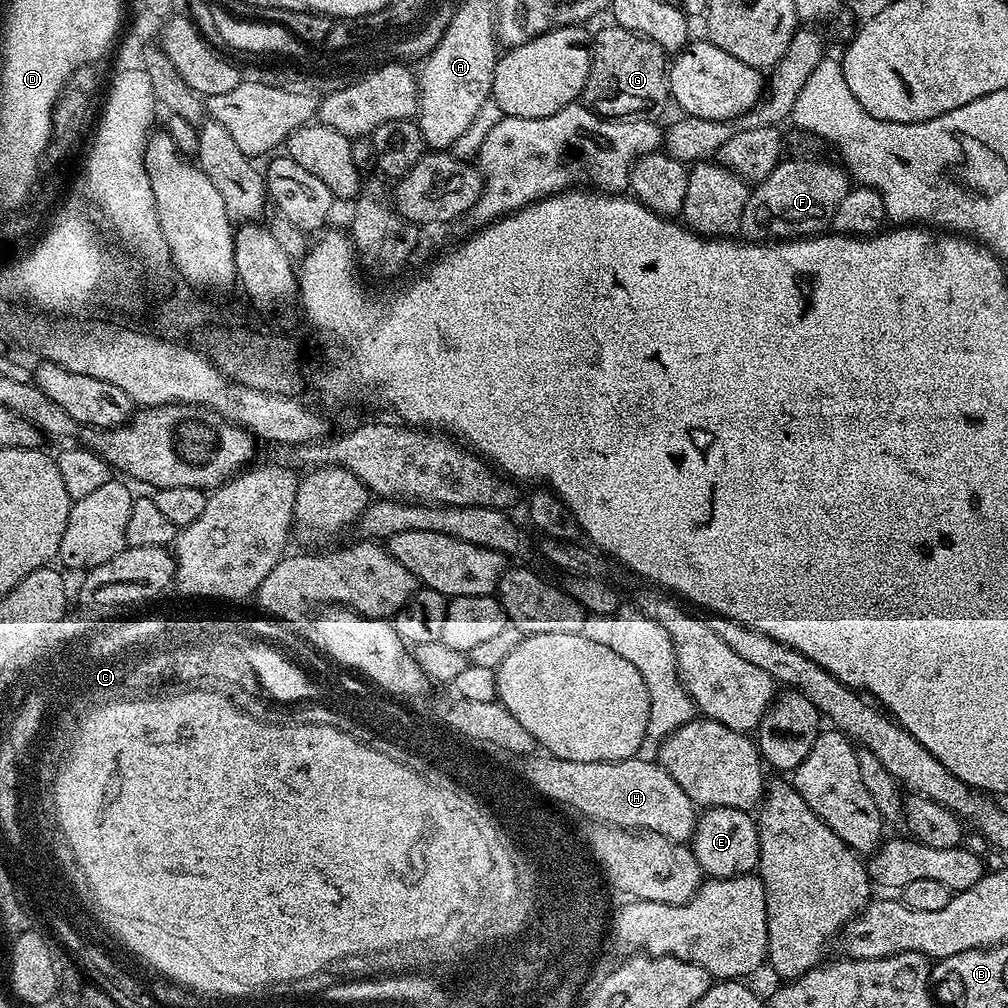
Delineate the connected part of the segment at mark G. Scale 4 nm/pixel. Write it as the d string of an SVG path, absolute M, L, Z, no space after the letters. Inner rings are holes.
M606 24L606 27L597 33L594 32L590 47L590 74L586 78L586 86L582 93L584 107L591 108L599 116L660 118L664 107L670 104L670 60L664 48L652 39L646 39L634 31L613 24Z

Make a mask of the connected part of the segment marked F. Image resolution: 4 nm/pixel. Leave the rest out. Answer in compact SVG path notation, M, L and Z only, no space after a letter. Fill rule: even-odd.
M781 160L761 184L749 191L740 223L743 239L748 242L794 240L819 236L831 229L834 210L838 210L838 202L846 198L850 187L847 171L836 164L828 160Z

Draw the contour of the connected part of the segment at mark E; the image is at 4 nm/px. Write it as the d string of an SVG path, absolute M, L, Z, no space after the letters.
M705 808L696 817L696 826L692 832L692 837L690 839L690 847L694 858L698 862L701 873L705 877L715 878L721 880L722 878L734 878L735 876L747 876L749 874L755 873L757 871L760 862L760 839L758 838L758 830L756 829L756 822L751 811L743 812L737 808Z

